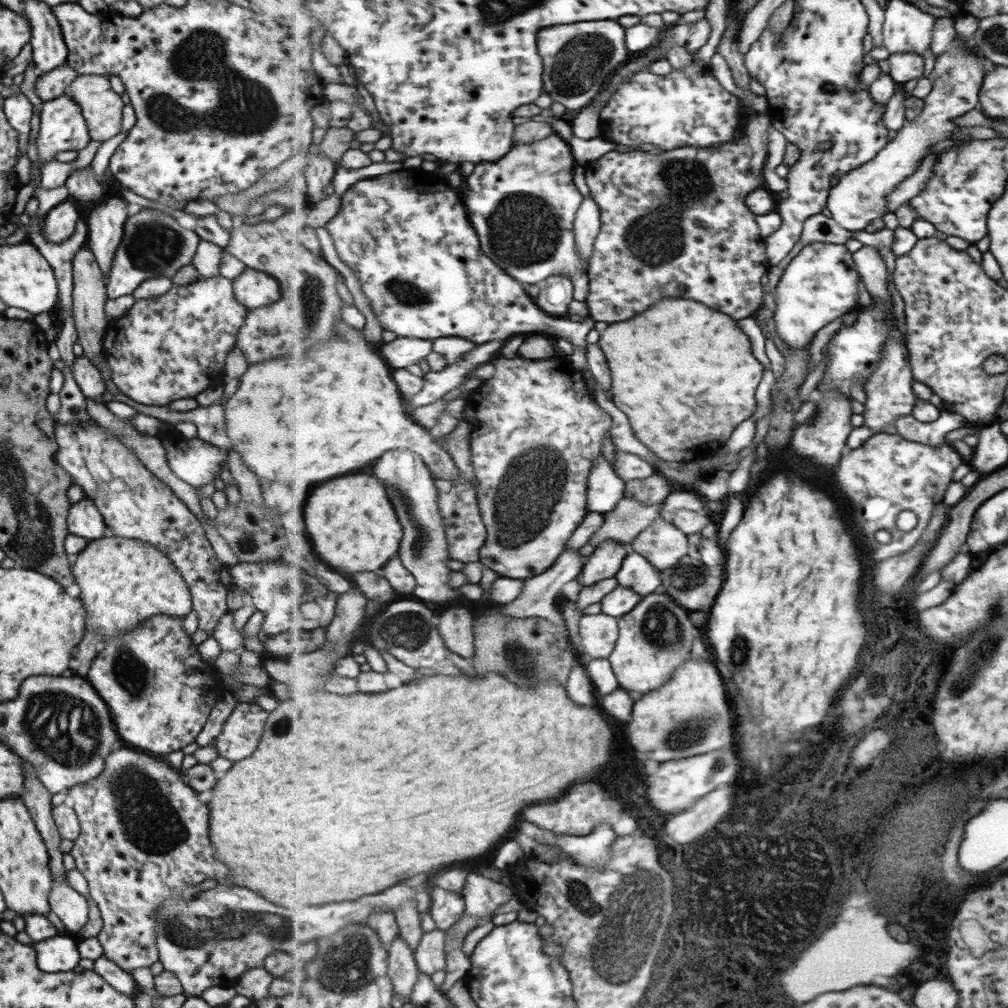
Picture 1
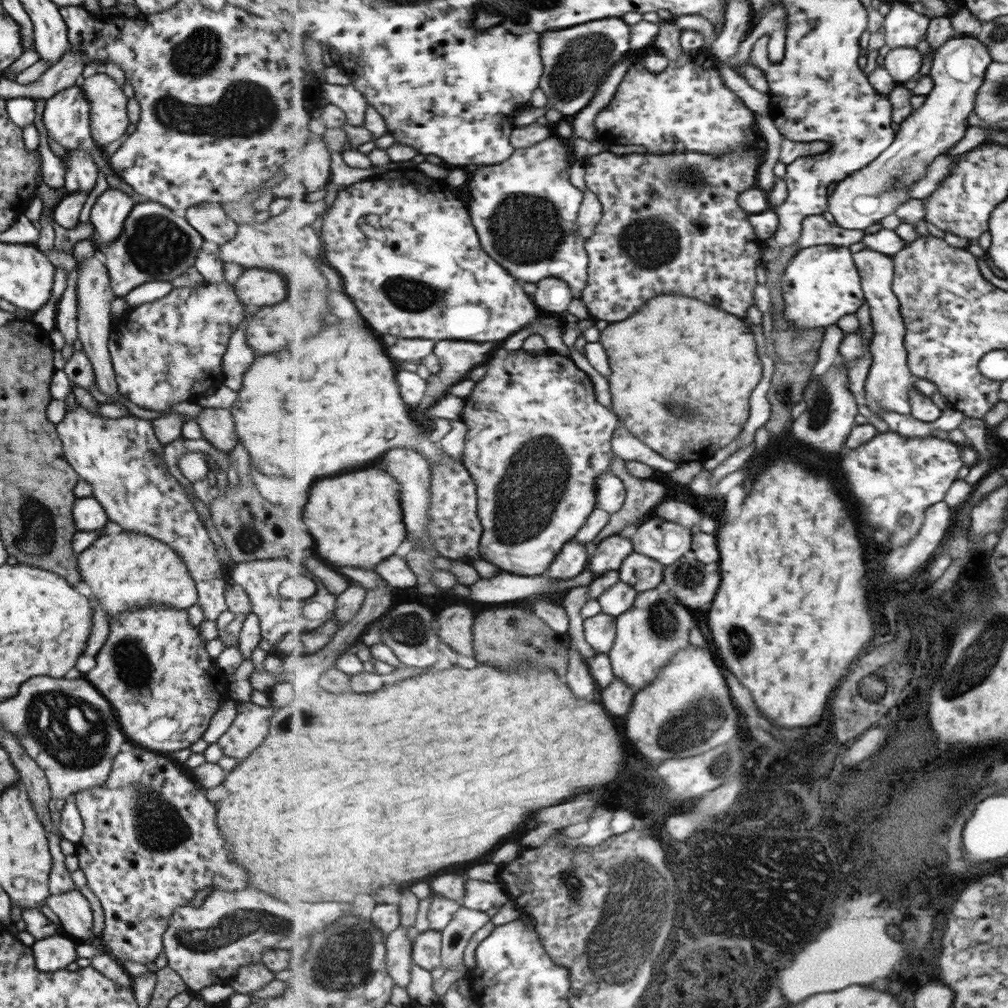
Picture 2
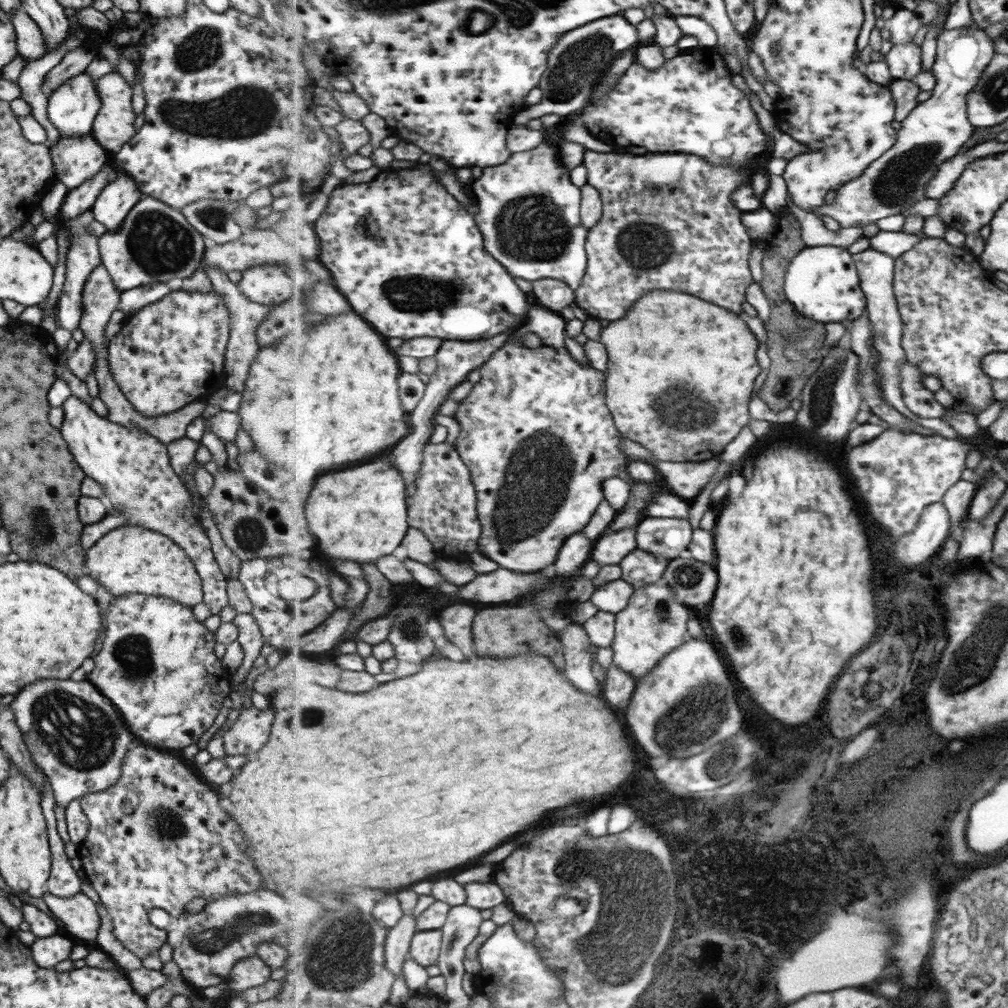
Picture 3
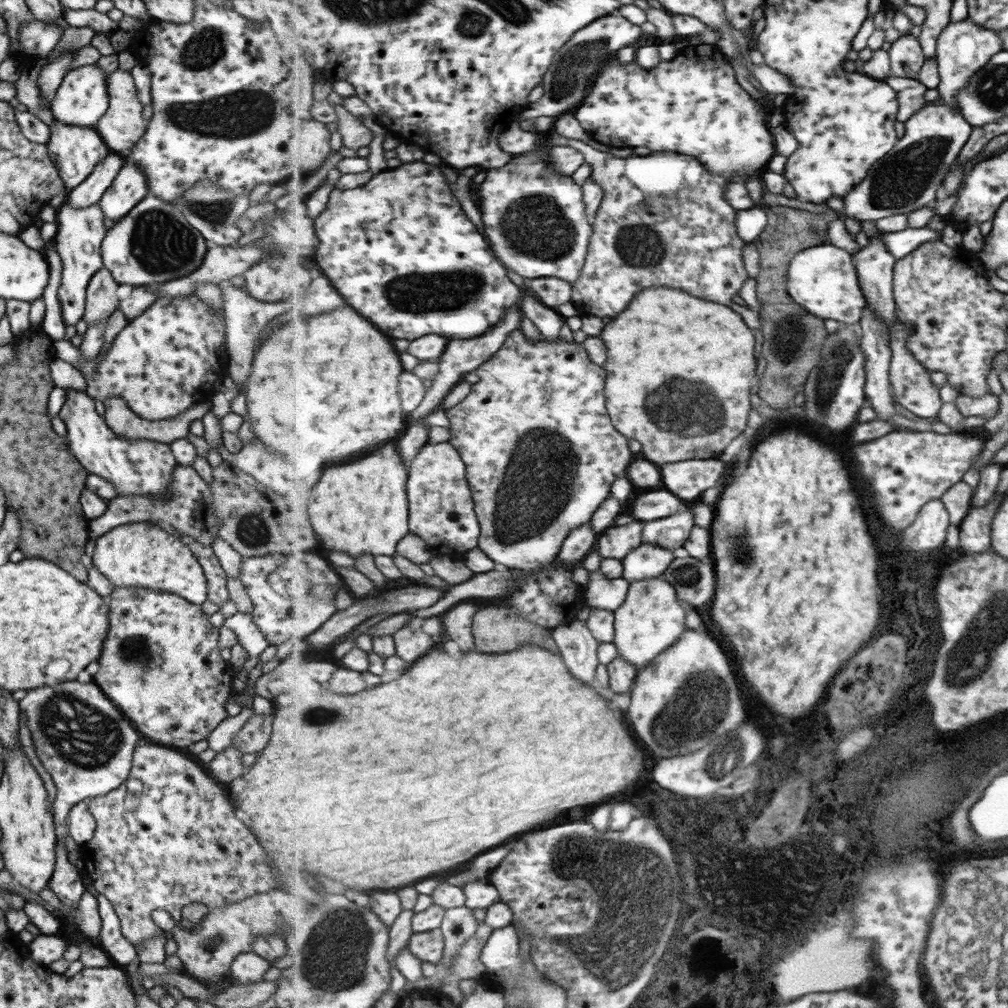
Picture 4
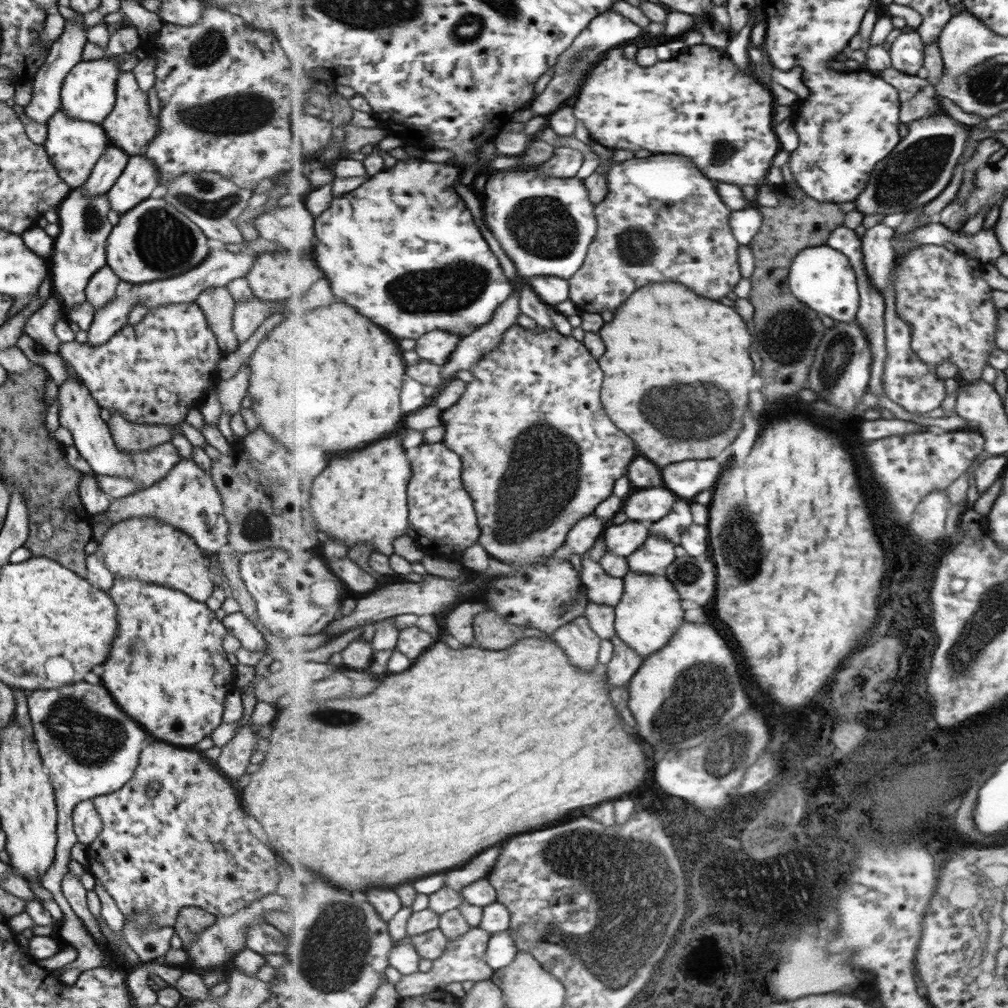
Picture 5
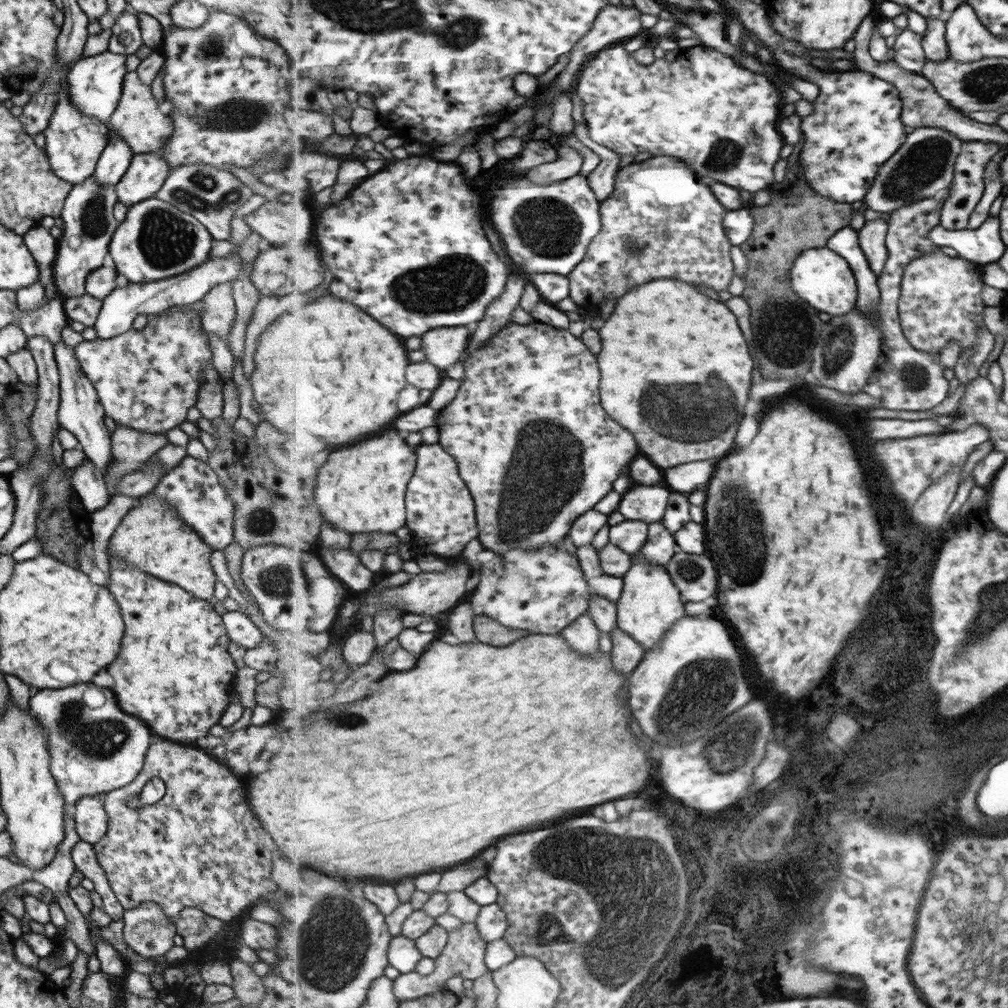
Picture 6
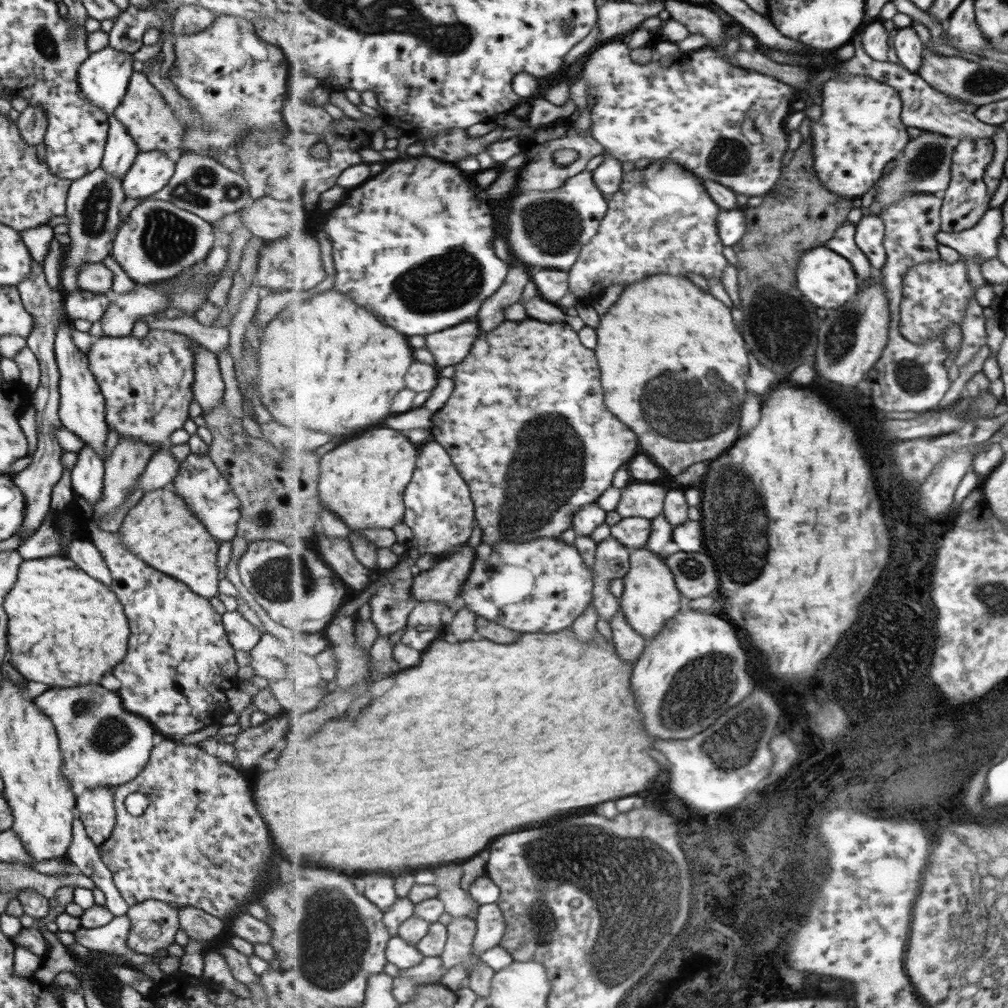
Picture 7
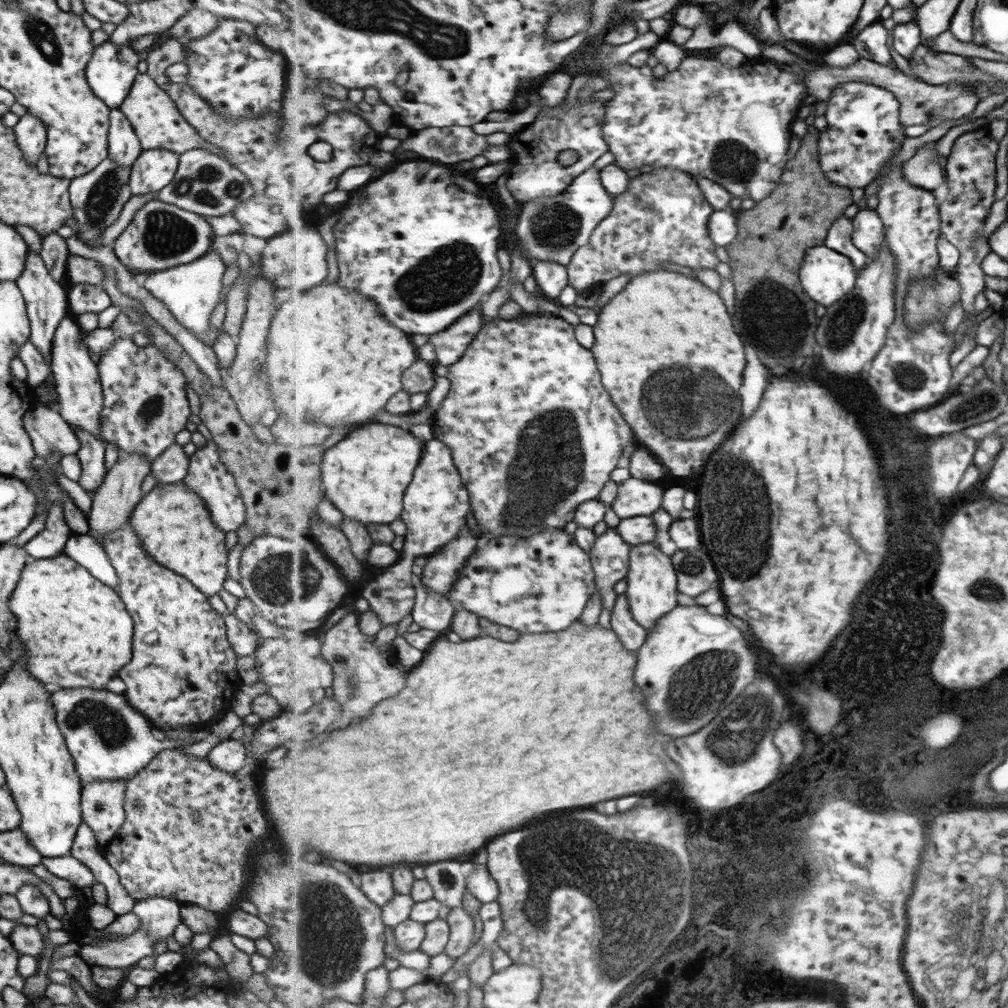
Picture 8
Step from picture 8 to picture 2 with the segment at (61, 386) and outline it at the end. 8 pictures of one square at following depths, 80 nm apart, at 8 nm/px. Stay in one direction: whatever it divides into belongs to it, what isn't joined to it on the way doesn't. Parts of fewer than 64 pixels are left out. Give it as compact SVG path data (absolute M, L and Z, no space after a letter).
M73 405L66 409L63 418L54 425L56 433L62 442L64 459L69 466L92 486L92 497L104 508L106 518L119 524L122 531L144 534L160 540L170 546L187 567L195 588L197 602L203 611L204 620L213 620L226 609L224 590L229 583L227 572L221 568L216 556L215 547L192 503L187 499L180 484L168 473L166 465L160 463L156 454L160 452L160 442L155 438L150 420L133 415L120 418L99 417L81 405Z

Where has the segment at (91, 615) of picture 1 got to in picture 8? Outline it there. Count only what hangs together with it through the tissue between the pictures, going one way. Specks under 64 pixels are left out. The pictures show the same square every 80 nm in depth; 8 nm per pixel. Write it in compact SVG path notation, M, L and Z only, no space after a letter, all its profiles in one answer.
M183 481L158 484L140 497L139 502L129 515L128 523L136 532L145 554L155 559L155 562L161 566L185 577L200 593L209 597L220 591L221 584L227 577L225 562L227 562L228 552L225 551L224 532L216 529L215 523L209 518L209 512L205 509L203 499L189 490Z

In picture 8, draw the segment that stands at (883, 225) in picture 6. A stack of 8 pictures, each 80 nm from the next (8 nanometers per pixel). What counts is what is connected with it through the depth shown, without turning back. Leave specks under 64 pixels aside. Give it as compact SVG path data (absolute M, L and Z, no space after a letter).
M862 209L852 218L854 224L853 243L870 258L879 254L884 245L885 226L875 209Z

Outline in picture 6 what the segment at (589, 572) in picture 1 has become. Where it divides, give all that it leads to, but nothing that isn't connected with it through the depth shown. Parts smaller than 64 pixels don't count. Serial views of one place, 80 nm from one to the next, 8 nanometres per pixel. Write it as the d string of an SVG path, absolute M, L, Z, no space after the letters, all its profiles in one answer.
M625 520L610 527L611 543L630 555L636 555L645 546L648 539L650 524L637 520Z

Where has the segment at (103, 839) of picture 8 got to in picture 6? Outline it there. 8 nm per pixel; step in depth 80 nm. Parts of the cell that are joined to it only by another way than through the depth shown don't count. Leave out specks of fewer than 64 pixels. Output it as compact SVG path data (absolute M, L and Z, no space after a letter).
M103 795L85 796L75 801L74 829L78 838L95 844L107 830L107 813L103 808Z

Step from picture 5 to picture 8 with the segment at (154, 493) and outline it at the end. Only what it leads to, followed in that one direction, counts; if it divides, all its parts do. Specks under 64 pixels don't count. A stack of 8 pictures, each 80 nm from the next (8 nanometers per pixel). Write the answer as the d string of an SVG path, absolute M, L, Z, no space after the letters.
M212 439L206 441L200 449L198 448L191 456L188 456L187 472L181 481L189 490L203 499L209 518L215 523L216 529L222 530L225 534L231 530L236 531L243 525L245 507L233 475L220 461L219 453L218 446Z

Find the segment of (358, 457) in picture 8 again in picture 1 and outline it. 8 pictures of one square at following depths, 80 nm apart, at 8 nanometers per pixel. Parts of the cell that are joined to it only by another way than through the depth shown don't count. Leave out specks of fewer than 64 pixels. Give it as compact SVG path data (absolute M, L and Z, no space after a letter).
M354 472L349 476L325 482L323 486L304 490L305 505L303 512L295 519L301 530L307 522L307 532L311 534L313 546L321 560L339 572L367 572L379 570L389 560L393 560L401 548L404 526L399 518L386 484L373 473Z

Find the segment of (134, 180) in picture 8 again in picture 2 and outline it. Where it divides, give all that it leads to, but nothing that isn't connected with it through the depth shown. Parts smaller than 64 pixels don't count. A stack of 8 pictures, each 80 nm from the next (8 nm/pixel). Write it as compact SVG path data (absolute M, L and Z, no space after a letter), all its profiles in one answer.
M108 187L95 199L91 206L89 219L95 232L91 242L99 252L101 246L118 238L123 228L123 221L133 207L133 199L129 194L117 188Z

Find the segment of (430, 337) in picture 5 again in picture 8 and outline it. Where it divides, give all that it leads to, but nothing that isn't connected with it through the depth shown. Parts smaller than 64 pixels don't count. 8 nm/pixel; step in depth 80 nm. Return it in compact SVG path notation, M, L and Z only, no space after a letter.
M478 307L459 318L449 329L444 330L443 334L431 335L430 340L435 345L438 356L437 362L450 367L461 360L485 323L484 315Z

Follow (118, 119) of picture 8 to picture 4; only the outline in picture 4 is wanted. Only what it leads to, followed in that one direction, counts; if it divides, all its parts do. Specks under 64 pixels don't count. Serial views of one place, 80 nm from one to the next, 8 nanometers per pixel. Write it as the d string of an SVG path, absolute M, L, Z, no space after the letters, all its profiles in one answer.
M109 151L97 162L83 182L67 190L64 202L69 203L71 208L85 208L97 203L123 163L121 154Z

